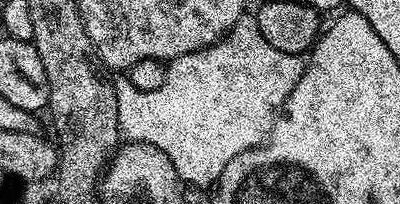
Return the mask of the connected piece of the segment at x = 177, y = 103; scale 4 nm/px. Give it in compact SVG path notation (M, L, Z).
M255 16L239 18L234 24L234 28L228 31L213 46L208 46L205 50L199 50L198 52L183 54L167 63L162 84L160 87L154 88L153 91L140 91L131 83L131 80L127 76L117 77L120 79L115 79L114 85L116 88L116 100L118 102L118 124L120 125L121 135L129 143L144 142L146 145L152 145L154 148L164 152L173 162L176 169L176 177L180 179L181 183L188 184L188 182L193 182L196 186L211 187L222 176L226 164L230 164L230 160L234 160L234 156L251 150L254 146L264 145L268 135L272 132L274 112L279 111L283 107L285 100L287 100L294 88L294 84L298 84L305 65L305 59L301 55L291 54L290 52L278 52L278 48L273 48L266 41L266 36L262 36L262 32L258 32L258 20Z

